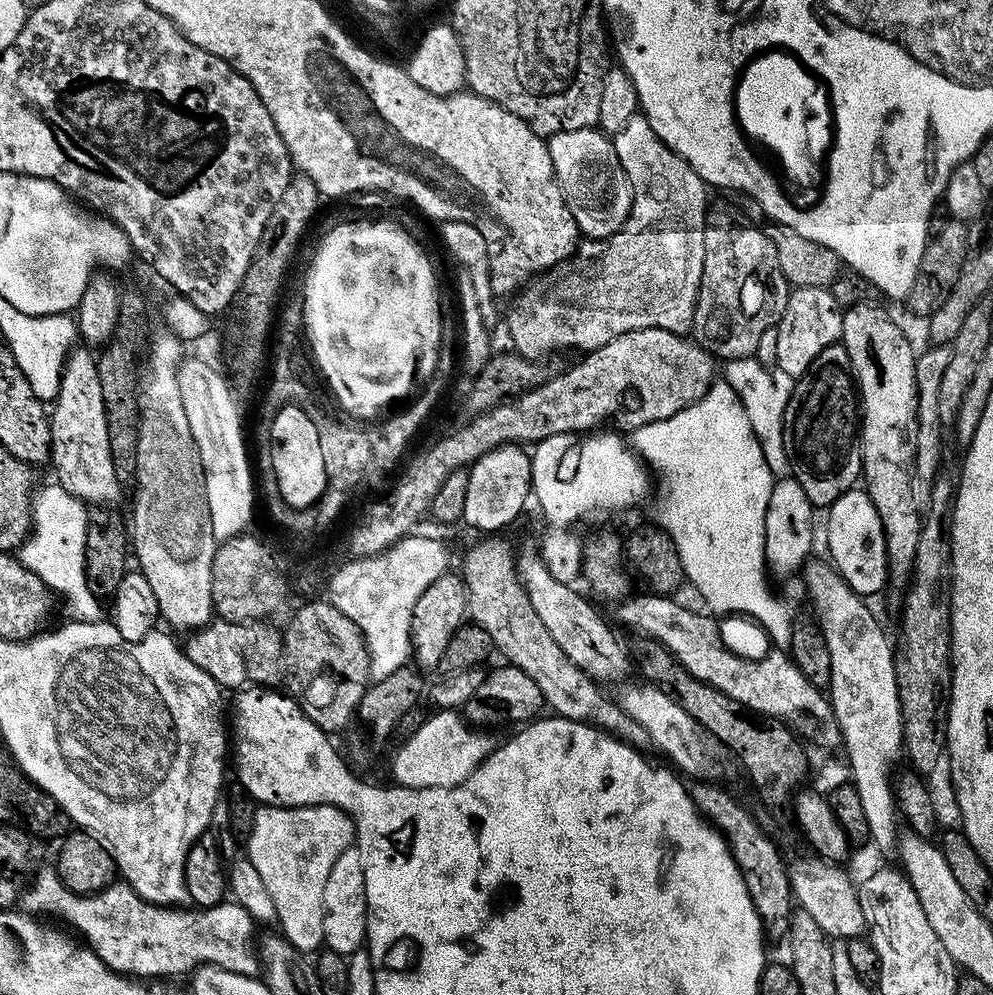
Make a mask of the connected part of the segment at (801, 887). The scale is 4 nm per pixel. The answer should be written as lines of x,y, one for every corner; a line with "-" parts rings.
807,855
790,860
787,865
788,880
797,905
821,926
829,939
859,939
867,931
867,925
855,883
851,882
841,865

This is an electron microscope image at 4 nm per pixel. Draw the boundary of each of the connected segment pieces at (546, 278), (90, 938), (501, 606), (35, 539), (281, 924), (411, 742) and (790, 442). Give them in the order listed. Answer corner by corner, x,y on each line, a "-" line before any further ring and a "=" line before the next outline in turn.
635,114
620,130
615,132
612,145
618,154
618,162
622,162
622,170
626,170
626,178
632,187
632,209
628,215
628,221
613,236
581,239
576,245
576,251
572,253
569,259
556,264
553,268
547,268
545,272
533,275
519,289
518,295
515,297
515,300
517,299
516,305
508,312
508,336
512,339
511,347
521,356
525,356
527,360
539,361
544,358
540,356
554,351
555,348
581,348
579,351
587,354
596,348
606,346
606,342
618,338
618,334
626,334
630,330
661,328
662,330
684,334
692,327
692,315
696,312
696,295
700,292
700,279
704,269
704,226
710,211
709,189
701,176
676,151
661,142
658,134
654,134
650,122
643,114
=
48,866
34,876
27,881
24,891
20,893
19,907
25,913
35,914
40,918
57,916
58,919
65,920
70,927
77,928
84,935
83,943
92,949
93,954
107,968
112,968
116,972
133,978
172,978
168,976
176,976
187,964
195,965
200,961
243,976
256,976
261,971
258,944
254,936
252,940
254,921
238,903
221,902
209,908
188,906
183,912
180,909
183,907
180,906
151,904
149,900
143,900
129,884
123,882
113,882
101,892
85,894
67,888
58,878
55,867
=
500,534
485,535
480,538
484,540
478,541
464,556
462,579
468,590
468,616
471,623
482,626
482,630
486,630
486,634
490,634
493,649
500,651
501,648
505,656
503,659
507,663
513,664
526,674
530,674
530,678
534,678
538,690
542,690
545,705
555,715
564,716
568,720
582,720
585,724
604,729
605,732
615,736
617,740
623,740
637,750
647,749
650,744
647,730
638,722
634,722
634,718
627,716
620,709
619,703
613,699
612,701
607,700
600,693
599,688
601,687
597,681
587,676
578,666
574,666
574,662
570,662
570,658
566,658
566,654
562,652
562,646
558,646
558,642
554,642
553,635
550,634
550,630
546,630
542,618
538,618
538,614
534,612
534,606
530,604
530,598
526,594
523,584
520,583
520,573
516,570
517,553
514,548
512,552
511,542
503,540
502,537
504,536
=
53,486
49,492
37,491
32,498
32,526
27,540
18,549
18,559
26,565
53,593
64,595
73,621
96,622
101,619
100,604
88,587
84,573
84,543
88,525
88,508
84,501
65,488
=
311,804
305,808
260,806
255,809
252,826
246,833
246,840
248,840
246,857
254,864
255,870
258,870
263,885
274,900
274,907
277,910
275,923
279,931
299,952
315,953
324,943
322,890
326,890
326,878
330,878
330,866
338,862
338,854
342,854
342,850
353,847
352,818
332,804
=
433,711
424,724
399,741
400,749
392,756
393,781
402,788
458,786
492,753
494,740
484,732
469,726
459,711
=
843,343
826,346
795,381
795,388
784,418
784,442
791,464
791,475
806,490
813,509
824,510
842,494
857,487
864,459
860,453
862,413
850,354

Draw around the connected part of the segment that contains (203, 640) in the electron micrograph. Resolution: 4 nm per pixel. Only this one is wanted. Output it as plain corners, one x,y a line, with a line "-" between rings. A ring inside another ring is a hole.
213,618
209,624
202,628
195,629
191,633
192,636
188,641
182,644
183,650
190,658
190,662
194,662
194,666
198,666
202,670
206,670
206,674
210,674
210,678
214,678
221,689
239,690
249,682
256,686
276,686
282,680
282,636
279,631
276,632
268,625
268,622
245,622
239,624
233,620
222,620

